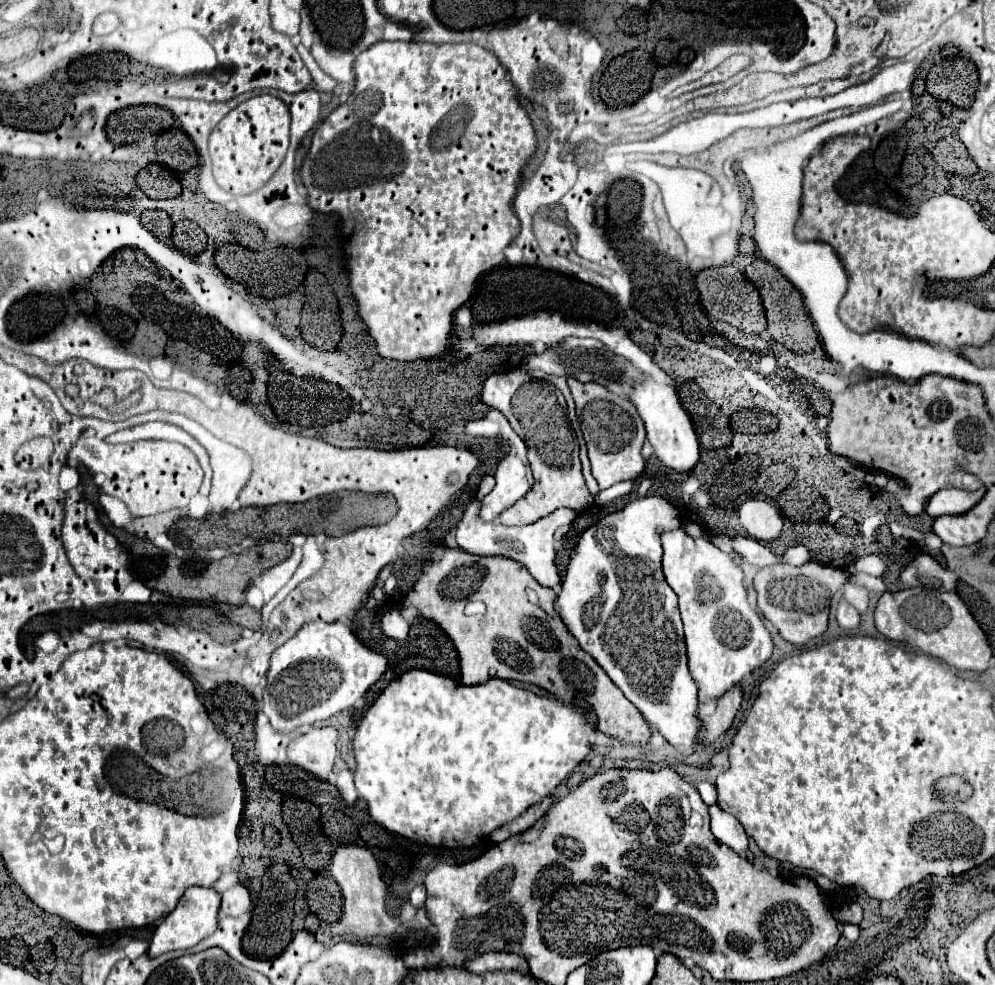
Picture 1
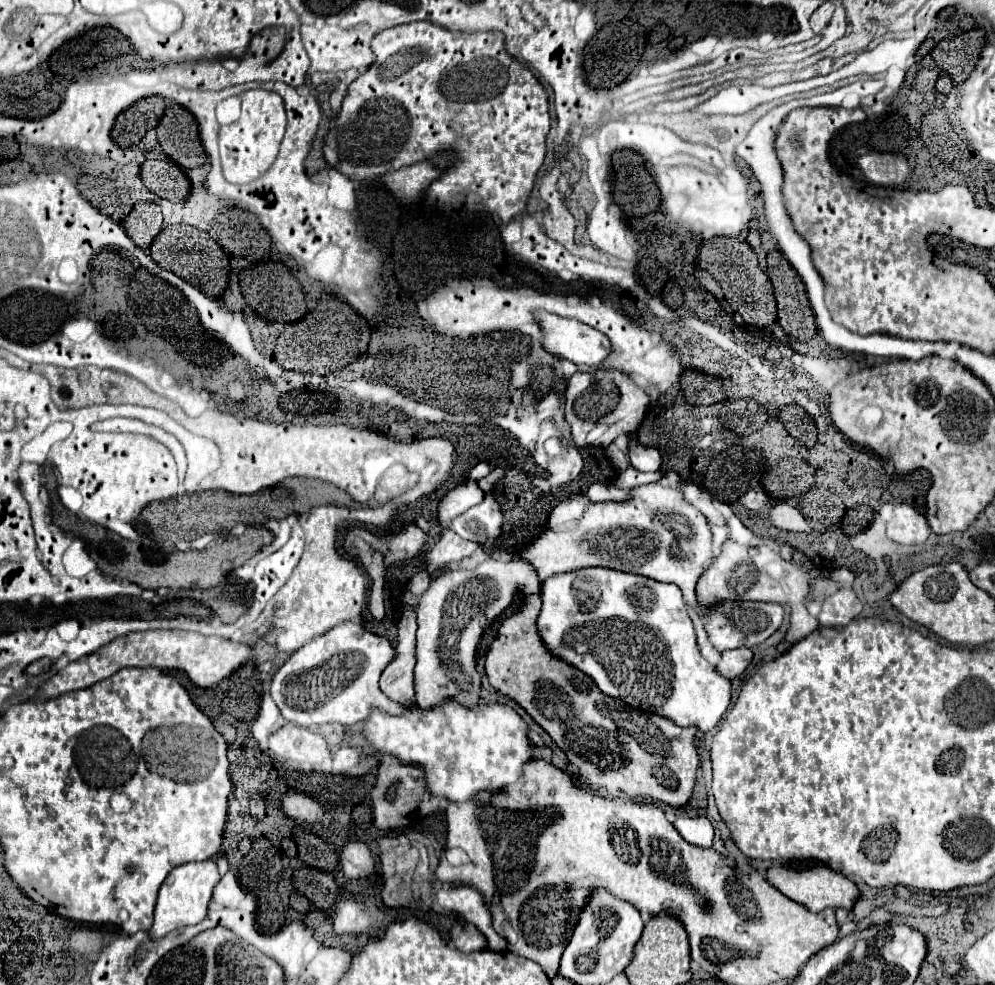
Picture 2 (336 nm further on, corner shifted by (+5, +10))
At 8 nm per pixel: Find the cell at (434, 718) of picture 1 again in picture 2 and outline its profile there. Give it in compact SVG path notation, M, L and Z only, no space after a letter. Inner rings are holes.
M448 702L440 710L420 710L418 706L408 708L404 716L388 716L382 712L372 712L366 720L364 736L382 752L390 752L400 760L410 760L414 764L426 764L428 788L434 794L446 796L450 802L466 802L480 790L496 792L506 784L512 784L522 774L522 764L532 758L532 748L528 742L526 722L504 704L480 704L478 708L464 708L458 702Z

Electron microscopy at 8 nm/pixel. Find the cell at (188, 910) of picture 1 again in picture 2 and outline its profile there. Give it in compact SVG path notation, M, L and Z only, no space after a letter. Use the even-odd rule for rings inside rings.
M214 860L188 862L188 864L182 864L178 868L174 868L168 874L168 878L164 880L162 888L160 888L160 896L158 896L156 910L154 910L154 924L150 928L150 936L152 938L162 938L172 930L202 922L206 918L208 902L210 902L212 892L214 892L218 882L220 882L220 874L218 874L218 868L216 868Z

